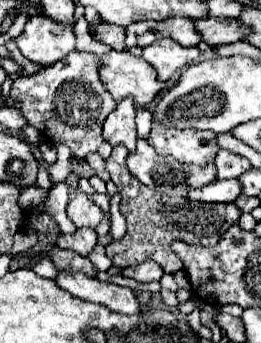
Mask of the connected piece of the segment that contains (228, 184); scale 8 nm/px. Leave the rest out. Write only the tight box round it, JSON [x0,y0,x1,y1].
[189,179,243,203]

